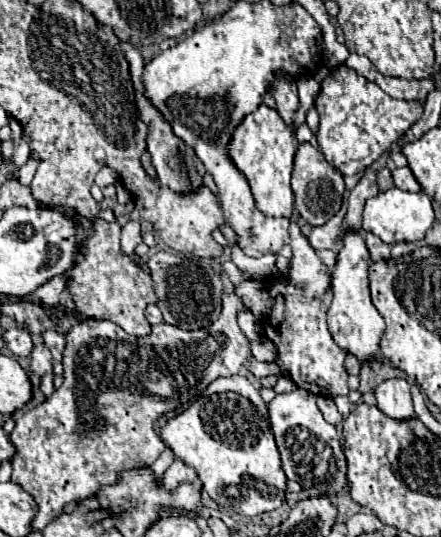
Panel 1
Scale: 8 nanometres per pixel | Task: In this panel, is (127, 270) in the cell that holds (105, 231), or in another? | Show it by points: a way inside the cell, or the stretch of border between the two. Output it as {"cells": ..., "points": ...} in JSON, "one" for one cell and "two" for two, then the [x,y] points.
{"cells":"one","points":[[105,257]]}

